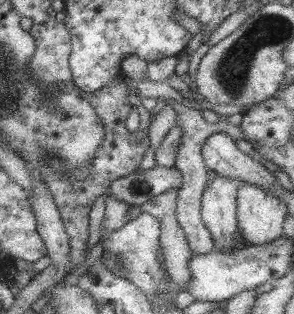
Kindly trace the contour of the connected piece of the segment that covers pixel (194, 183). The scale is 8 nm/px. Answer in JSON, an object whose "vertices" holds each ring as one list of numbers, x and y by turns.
{"vertices":[[164,99,166,104,170,104,176,114,175,126,181,130,181,139,176,150,176,157,173,167,179,170,183,183,177,190,177,206,175,206,175,217,179,223,179,229,185,233,185,241,189,243,189,250,193,256,204,255,212,252,213,242,211,235,200,220,200,197,205,187,205,175,207,167,202,160,201,146,209,135,217,132,226,132,229,137,237,136,242,138,243,134,238,125,232,125,224,119,218,122,207,122,195,108,177,103,174,99]]}

